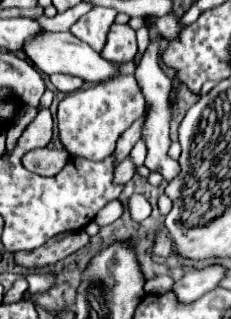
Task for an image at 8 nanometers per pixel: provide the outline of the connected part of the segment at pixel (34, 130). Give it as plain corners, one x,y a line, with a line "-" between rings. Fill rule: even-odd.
49,109
40,111
20,136
20,144
16,148
20,152
28,152
34,148
48,146
52,138
54,120

